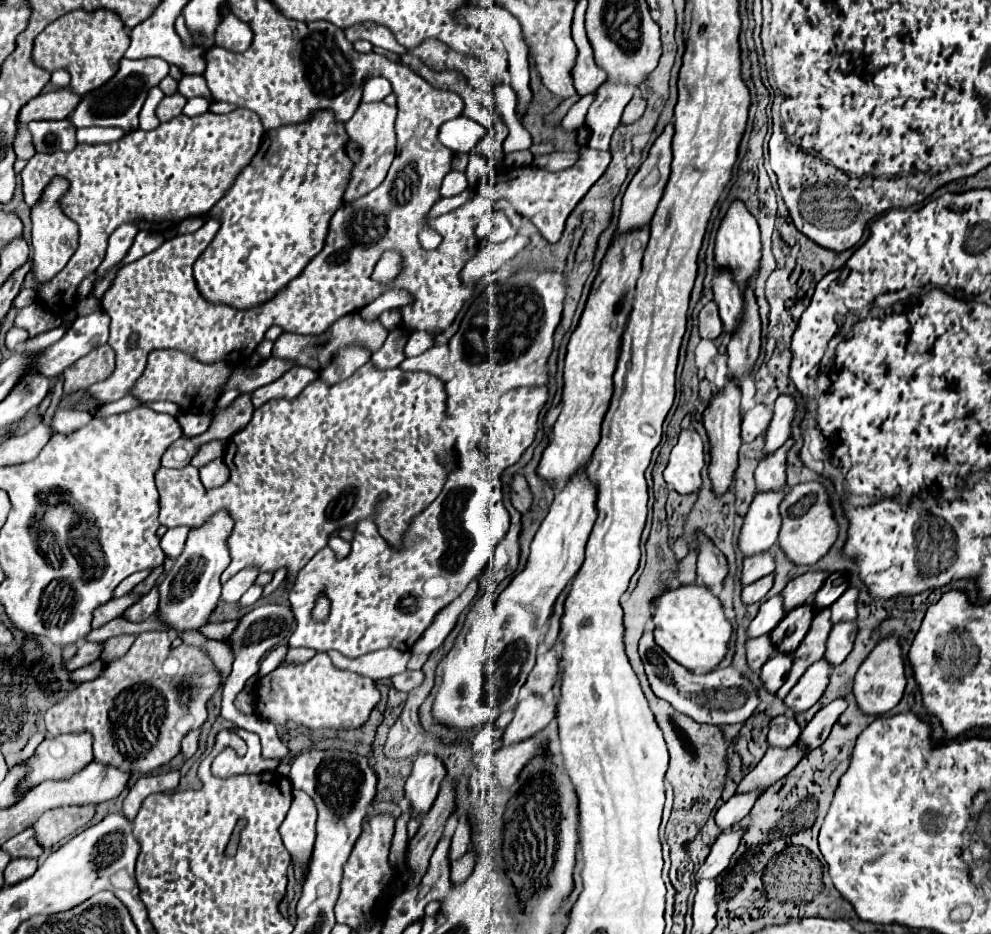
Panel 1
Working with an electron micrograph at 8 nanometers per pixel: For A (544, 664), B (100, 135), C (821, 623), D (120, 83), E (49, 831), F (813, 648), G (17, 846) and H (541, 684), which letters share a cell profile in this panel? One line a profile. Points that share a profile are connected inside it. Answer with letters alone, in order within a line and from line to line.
A H
B
C F
D
E
G

